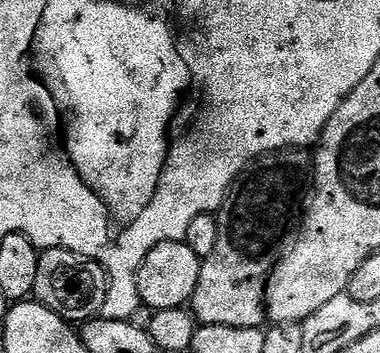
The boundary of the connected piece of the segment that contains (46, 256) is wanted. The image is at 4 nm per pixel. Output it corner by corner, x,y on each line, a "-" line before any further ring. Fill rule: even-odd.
50,247
40,251
40,260
38,261
38,281
34,292
35,302
46,305
58,317
67,319
73,325
83,325
89,319
95,319
99,316
102,309
102,301
106,301
108,296
108,274
102,270
97,263
91,259
84,259
78,253
67,251
61,247

